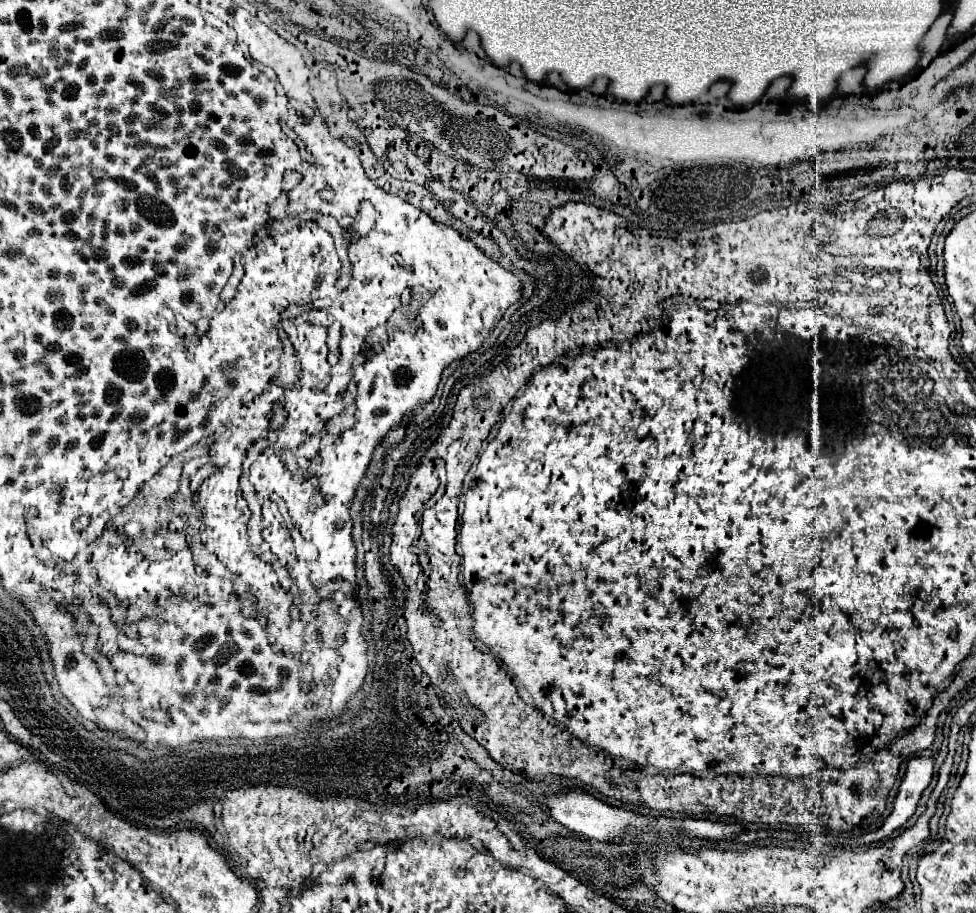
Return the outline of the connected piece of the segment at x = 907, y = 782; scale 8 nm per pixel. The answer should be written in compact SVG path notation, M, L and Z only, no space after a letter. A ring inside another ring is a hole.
M918 756L916 760L908 762L904 780L900 784L898 796L896 796L896 802L894 802L894 810L884 820L880 830L876 834L870 834L872 842L878 842L878 840L890 836L894 830L898 830L900 826L906 824L906 820L914 814L922 792L930 786L932 774L934 774L934 758Z

